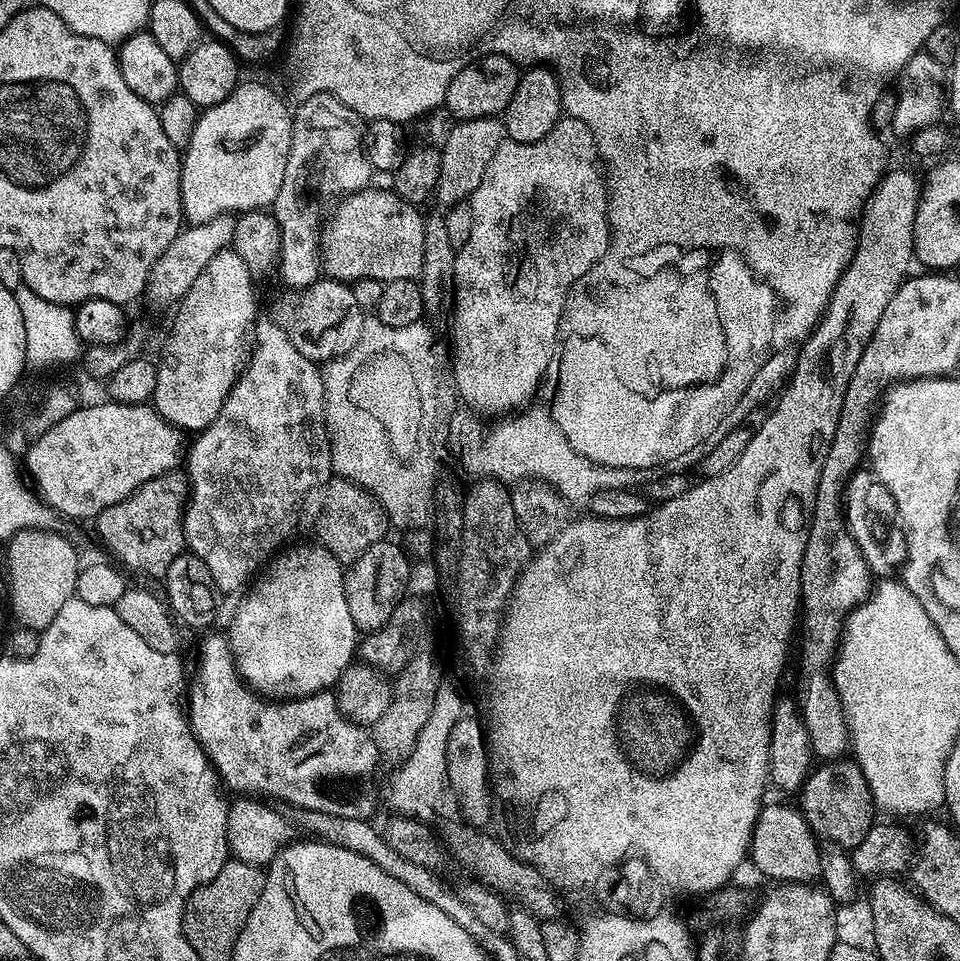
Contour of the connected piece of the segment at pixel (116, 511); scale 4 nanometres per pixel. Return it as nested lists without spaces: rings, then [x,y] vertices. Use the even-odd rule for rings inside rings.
[[[173,470],[142,482],[138,490],[131,492],[122,502],[106,506],[94,518],[96,532],[117,565],[141,572],[144,576],[162,578],[180,553],[185,551],[184,509],[188,502],[190,485],[183,471]]]

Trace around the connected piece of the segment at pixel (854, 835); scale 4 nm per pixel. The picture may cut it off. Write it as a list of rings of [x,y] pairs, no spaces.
[[[832,758],[821,766],[813,767],[808,781],[799,789],[798,807],[808,820],[808,825],[817,837],[838,842],[846,849],[853,849],[866,838],[871,830],[874,817],[872,791],[866,780],[866,774],[852,758]]]

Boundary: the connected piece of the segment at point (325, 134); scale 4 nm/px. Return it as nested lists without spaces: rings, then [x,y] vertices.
[[[329,92],[301,100],[297,108],[300,109],[295,109],[292,118],[286,178],[282,178],[282,190],[278,190],[278,198],[270,209],[280,231],[280,276],[292,290],[315,285],[322,276],[322,229],[330,206],[369,187],[374,177],[374,169],[364,152],[366,124],[357,112]]]

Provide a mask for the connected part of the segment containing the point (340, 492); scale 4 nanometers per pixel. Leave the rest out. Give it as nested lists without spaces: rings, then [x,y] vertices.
[[[333,478],[322,489],[320,512],[315,513],[316,536],[320,547],[325,548],[342,566],[351,566],[370,550],[380,540],[385,539],[390,521],[384,515],[384,508],[366,491],[357,484],[343,478]]]

